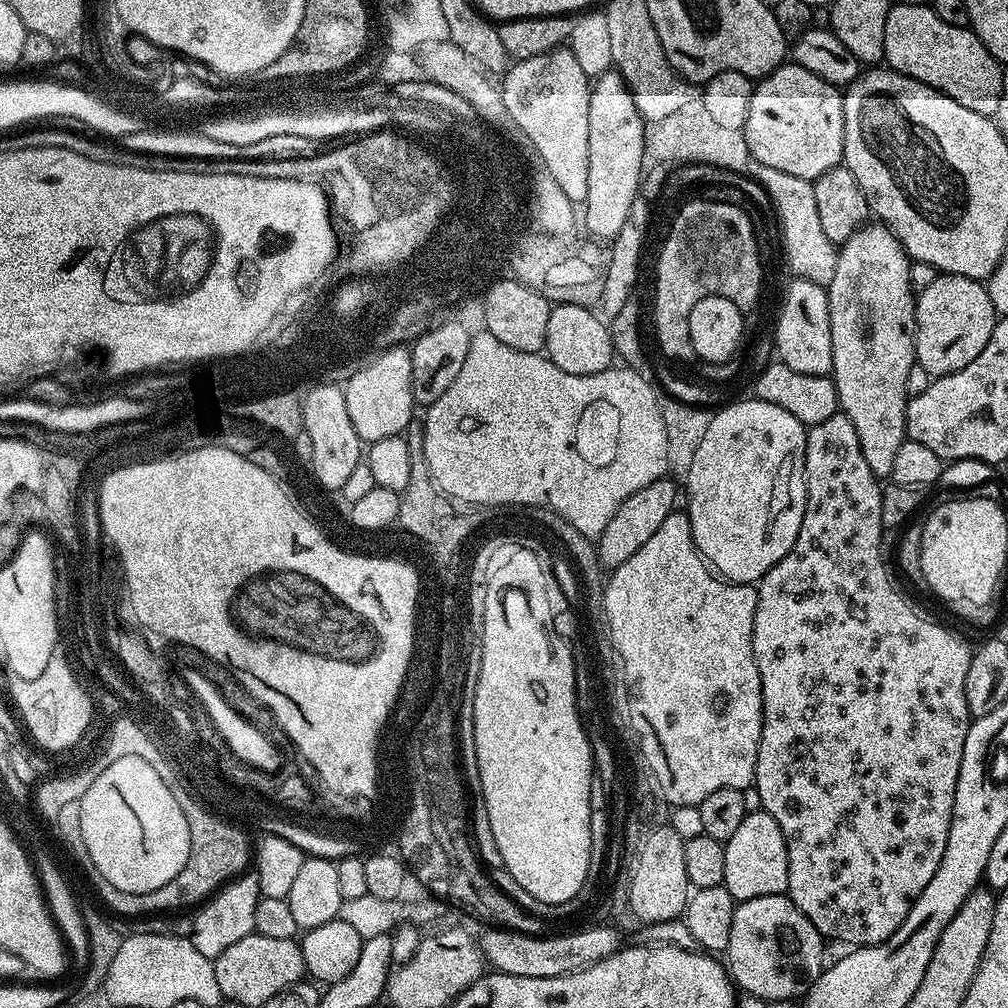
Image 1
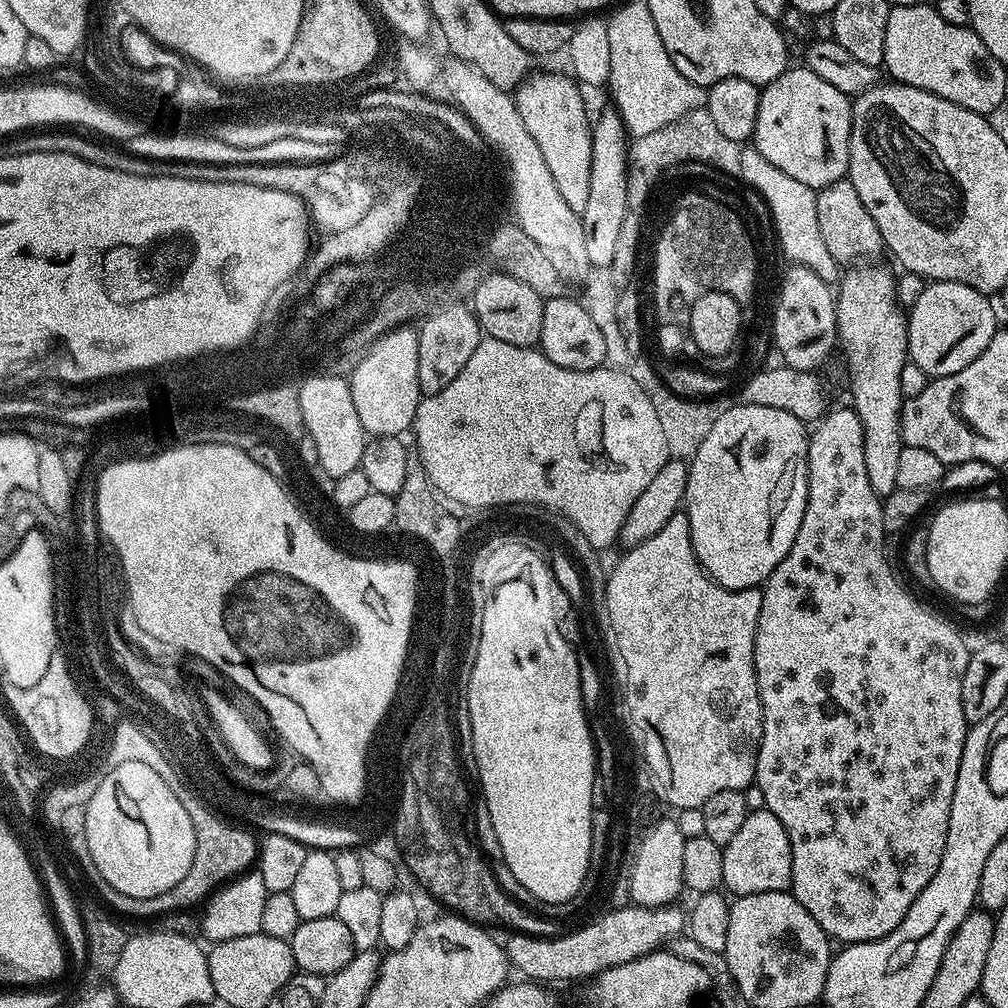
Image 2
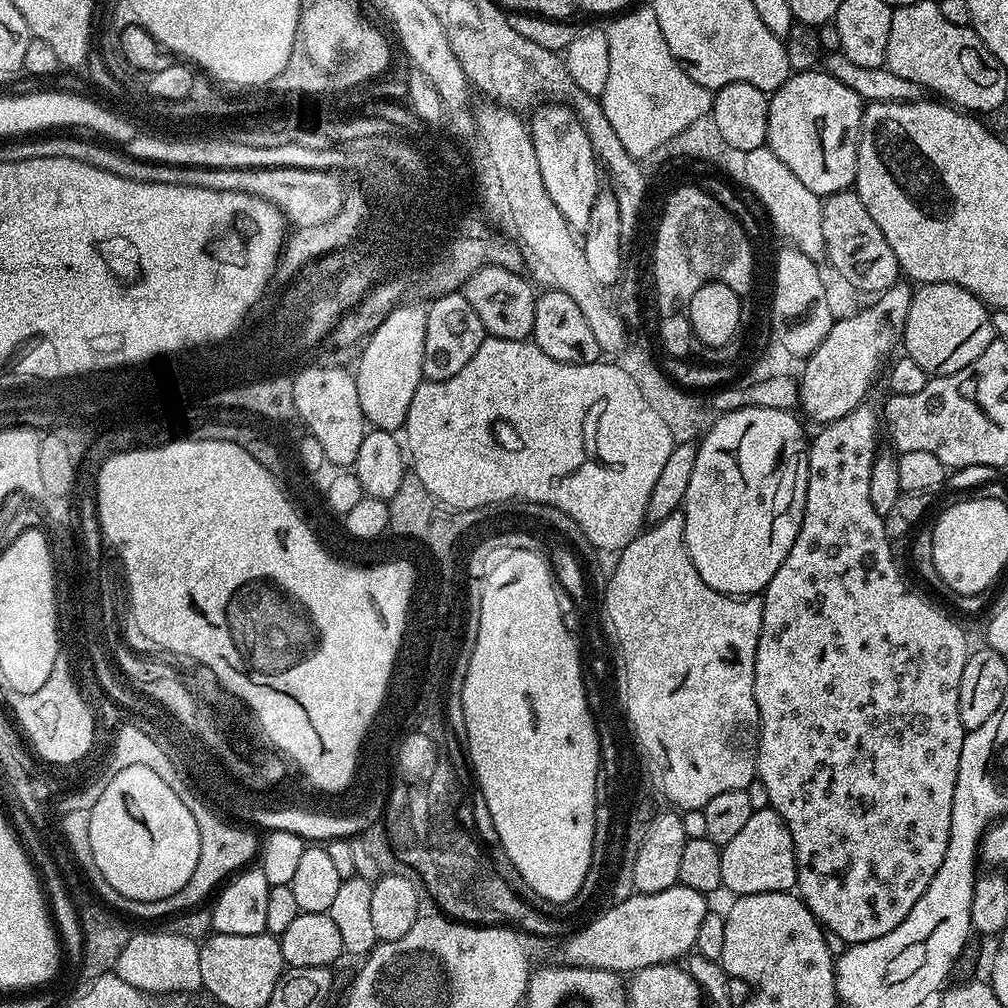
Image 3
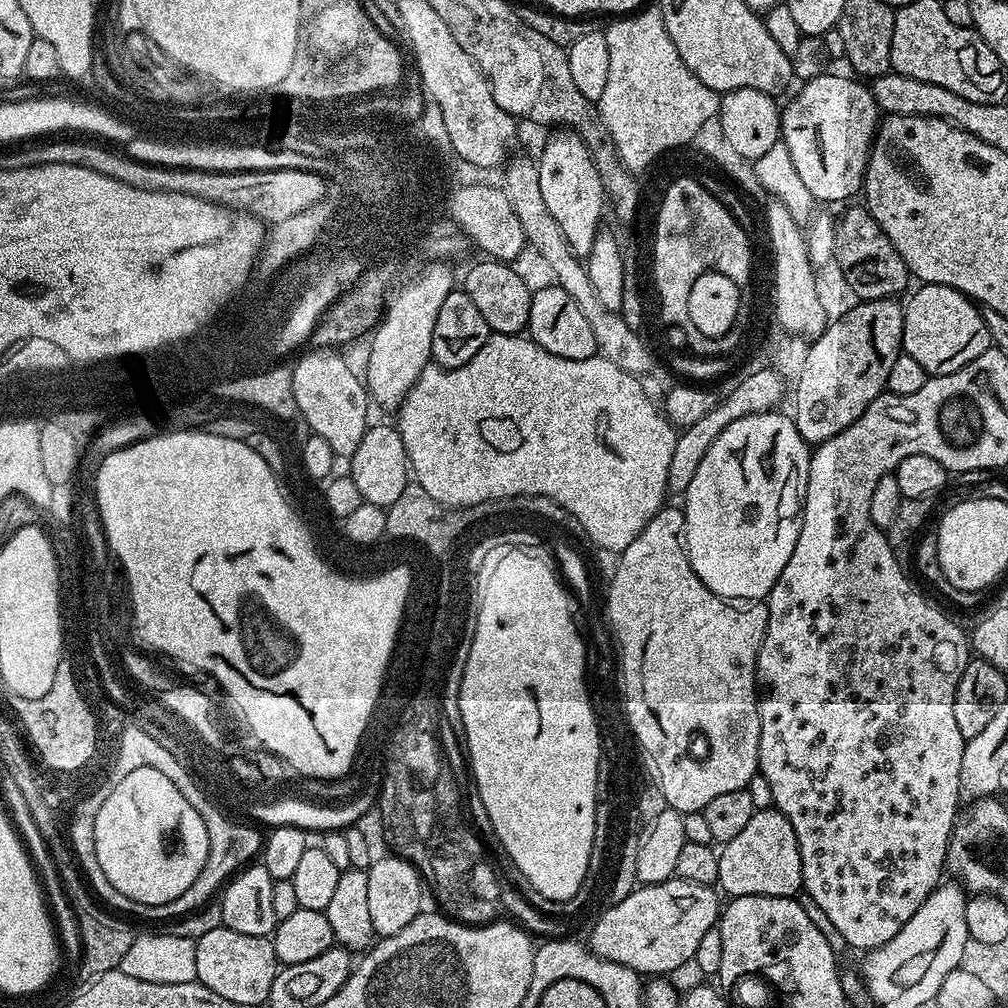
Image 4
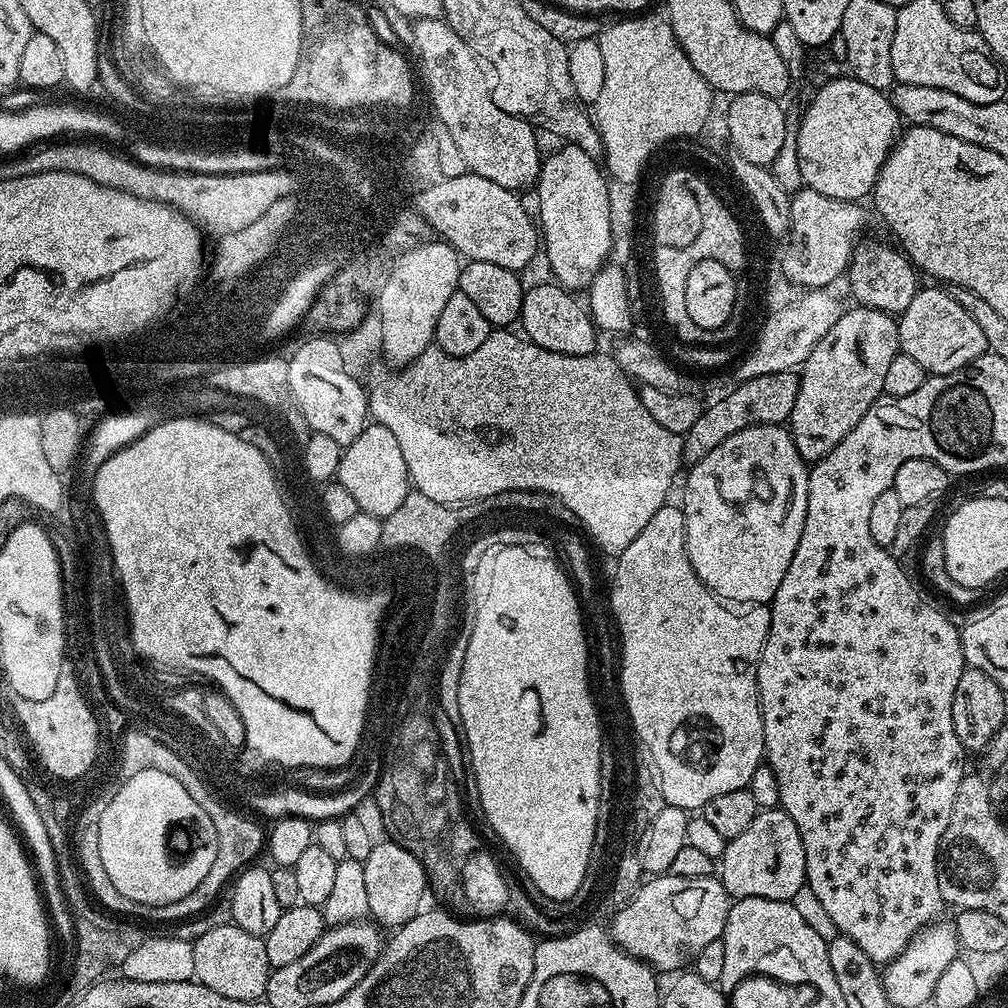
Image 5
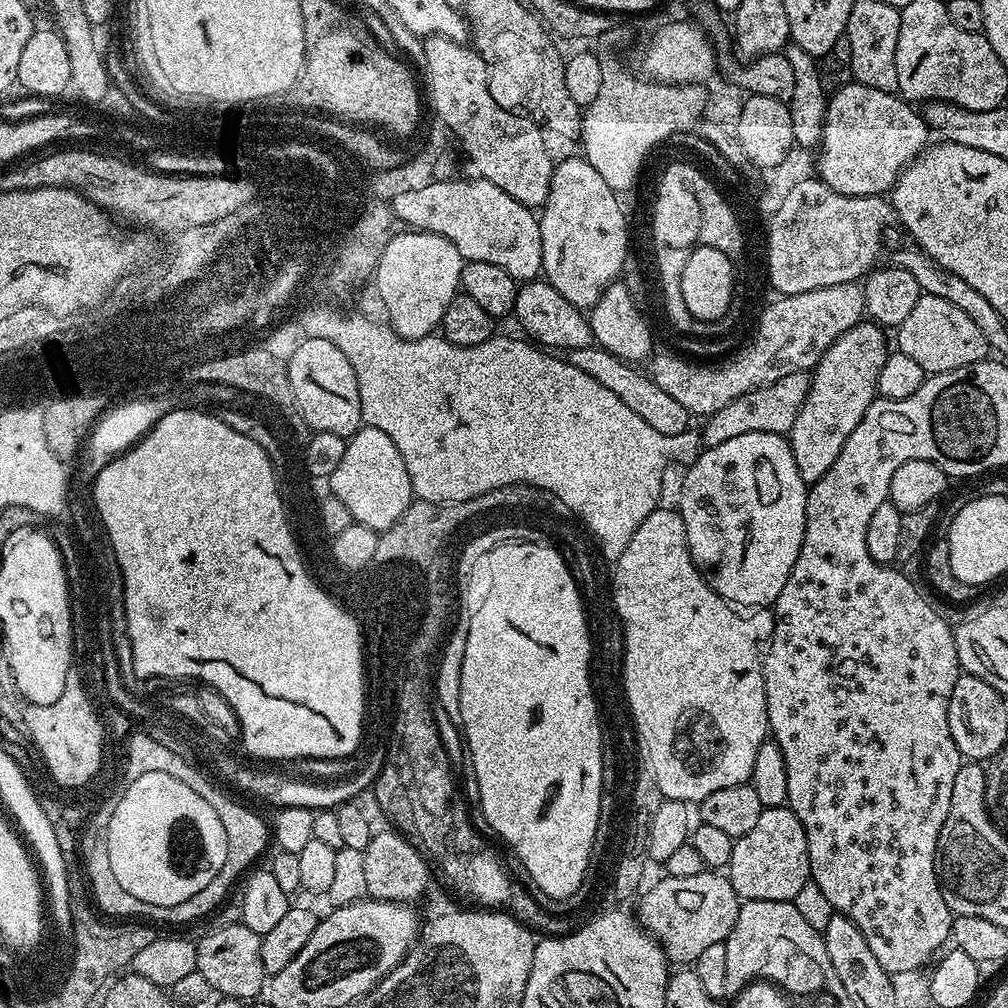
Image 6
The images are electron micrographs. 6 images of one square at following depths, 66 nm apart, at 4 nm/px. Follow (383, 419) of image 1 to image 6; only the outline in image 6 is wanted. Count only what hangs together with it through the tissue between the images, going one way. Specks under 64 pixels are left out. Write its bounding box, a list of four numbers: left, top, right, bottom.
[377,230,466,340]

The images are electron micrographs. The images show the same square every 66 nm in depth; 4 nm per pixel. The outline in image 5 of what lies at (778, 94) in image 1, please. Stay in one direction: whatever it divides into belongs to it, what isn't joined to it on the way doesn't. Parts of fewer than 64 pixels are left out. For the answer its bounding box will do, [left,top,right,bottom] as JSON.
[794,74,902,202]

